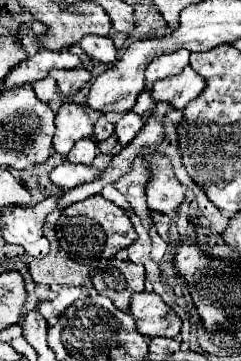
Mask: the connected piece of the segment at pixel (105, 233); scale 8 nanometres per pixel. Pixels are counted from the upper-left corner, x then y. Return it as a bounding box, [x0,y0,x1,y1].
[55,195,137,267]

